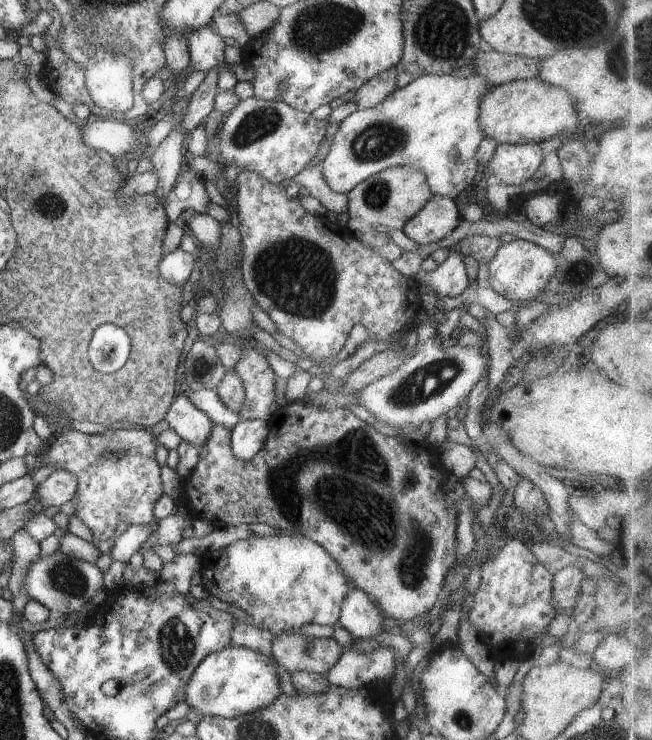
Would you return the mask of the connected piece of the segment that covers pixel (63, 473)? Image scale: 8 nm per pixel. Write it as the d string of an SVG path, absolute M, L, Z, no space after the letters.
M56 469L37 485L38 501L46 506L62 506L76 496L77 476L66 469Z

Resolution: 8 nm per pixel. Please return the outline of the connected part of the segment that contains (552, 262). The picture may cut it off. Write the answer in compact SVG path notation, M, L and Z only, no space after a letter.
M513 238L503 243L490 259L488 286L515 302L532 301L547 292L550 279L556 274L557 260L552 252L531 241Z

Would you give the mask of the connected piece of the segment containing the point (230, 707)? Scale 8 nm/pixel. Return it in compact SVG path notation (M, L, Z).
M226 646L221 651L210 653L195 668L188 681L185 702L203 716L227 719L270 707L283 693L273 659L258 649L239 646Z

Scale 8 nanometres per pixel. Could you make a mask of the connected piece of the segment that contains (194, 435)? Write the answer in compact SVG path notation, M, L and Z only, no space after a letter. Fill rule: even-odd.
M188 392L179 395L165 414L169 428L188 444L202 448L213 429L213 422L196 408L189 399Z

